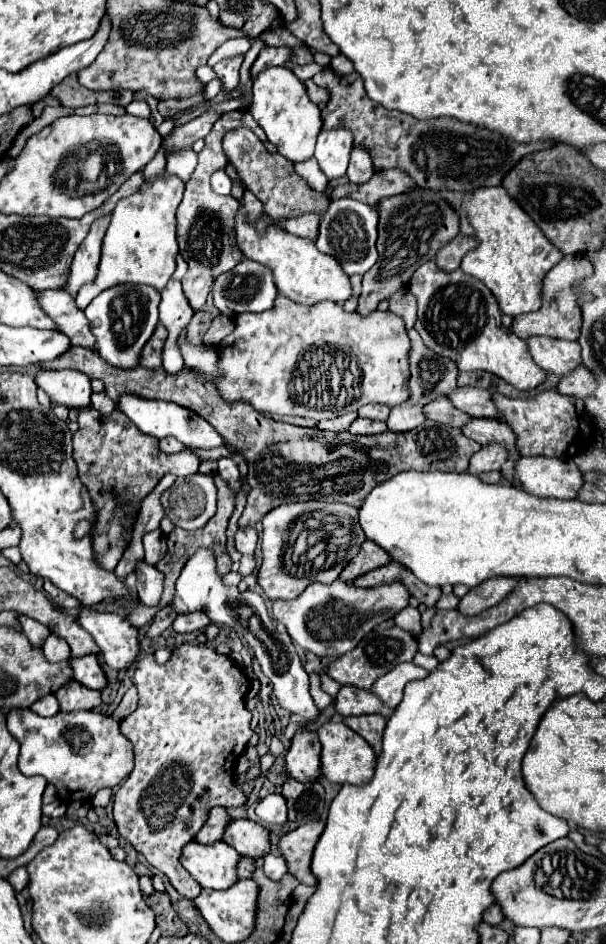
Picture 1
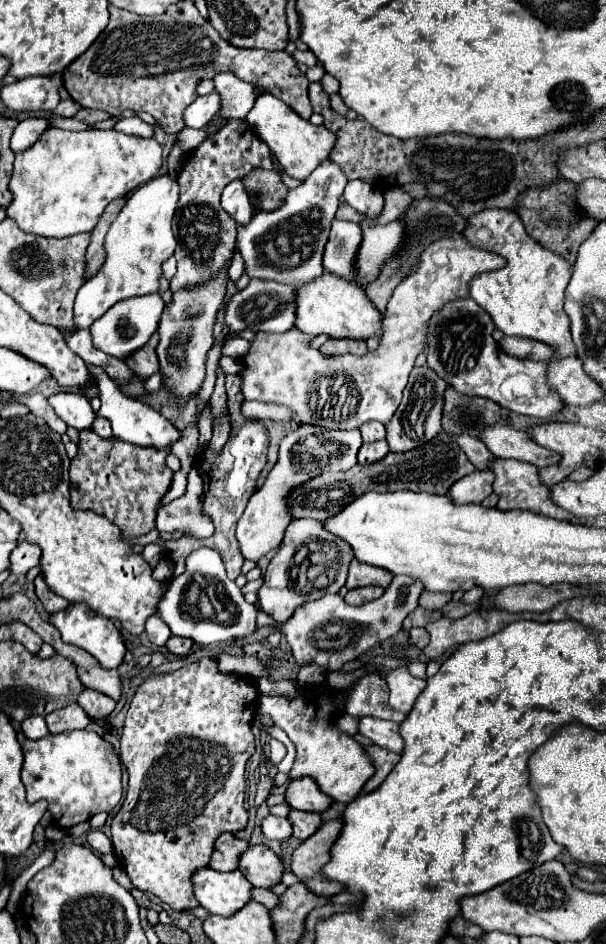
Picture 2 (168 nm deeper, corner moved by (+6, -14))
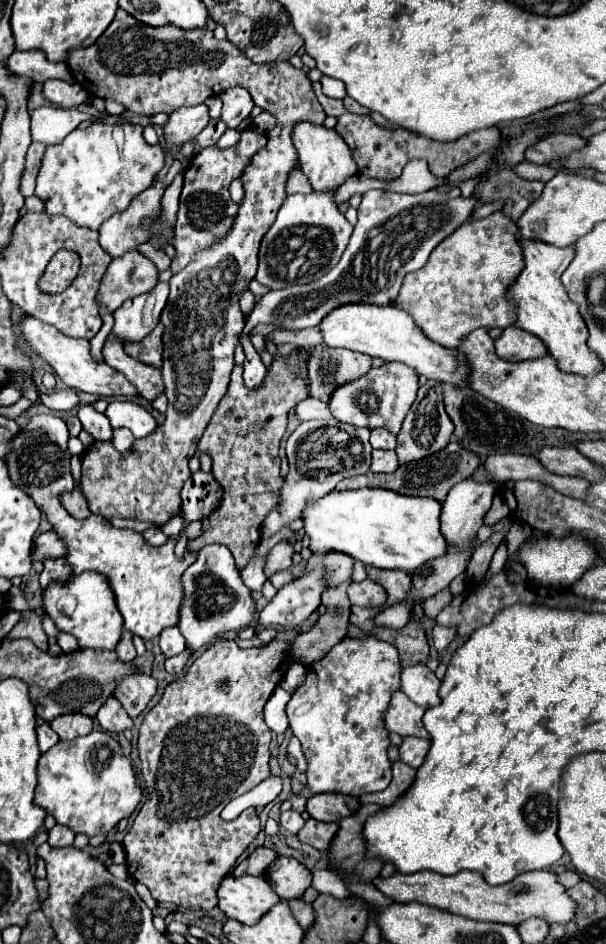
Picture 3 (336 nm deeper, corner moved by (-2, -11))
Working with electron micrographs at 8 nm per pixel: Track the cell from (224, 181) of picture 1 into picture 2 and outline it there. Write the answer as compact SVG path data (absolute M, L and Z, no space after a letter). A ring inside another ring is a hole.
M324 160L318 168L294 190L288 192L282 208L274 212L256 212L252 222L238 224L238 250L244 256L244 268L252 278L276 280L290 286L308 284L322 268L322 252L328 240L330 222L340 204L340 196L346 186L346 176L332 164ZM280 268L290 268L290 272L278 272Z

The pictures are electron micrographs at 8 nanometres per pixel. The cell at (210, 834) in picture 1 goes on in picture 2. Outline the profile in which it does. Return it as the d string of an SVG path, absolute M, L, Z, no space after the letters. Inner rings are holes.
M222 832L220 838L216 840L212 860L210 860L210 868L222 870L222 872L236 870L238 868L238 858L246 848L248 848L246 840L240 840L234 834Z

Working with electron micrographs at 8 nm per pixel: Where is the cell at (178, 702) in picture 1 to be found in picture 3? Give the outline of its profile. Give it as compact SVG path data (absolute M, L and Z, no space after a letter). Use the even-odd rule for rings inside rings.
M216 641L194 659L182 679L166 687L160 703L144 717L138 751L148 799L126 833L122 847L126 851L130 877L144 883L158 903L210 911L218 905L216 889L220 881L256 839L260 831L256 809L246 809L230 823L224 821L220 813L234 797L254 789L270 777L268 761L272 733L264 723L264 705L292 663L292 641L272 641L270 645L250 649L240 649L236 641Z

